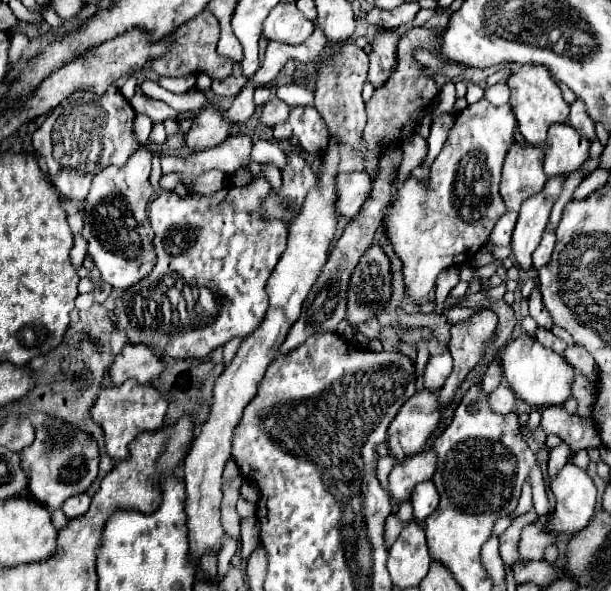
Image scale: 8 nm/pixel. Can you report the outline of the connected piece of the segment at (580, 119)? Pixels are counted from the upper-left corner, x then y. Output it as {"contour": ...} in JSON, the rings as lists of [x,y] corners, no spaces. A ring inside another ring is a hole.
{"contour":[[[577,100],[573,106],[571,106],[571,114],[569,114],[569,124],[583,136],[587,138],[589,142],[595,140],[595,122],[587,116],[585,112],[585,106],[581,100]]]}

